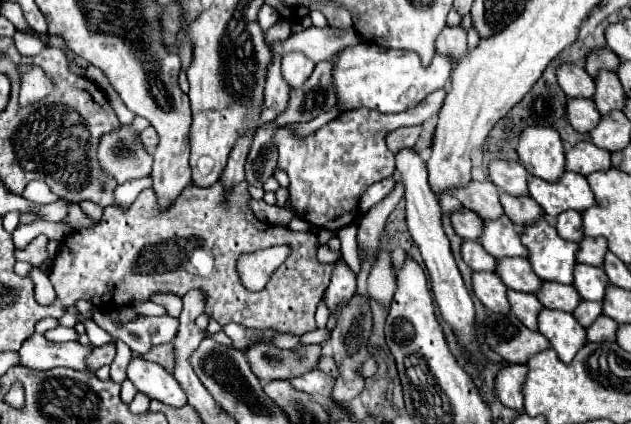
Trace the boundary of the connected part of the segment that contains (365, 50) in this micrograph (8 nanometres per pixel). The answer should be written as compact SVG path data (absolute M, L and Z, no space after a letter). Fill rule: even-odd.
M376 44L350 46L342 50L334 62L336 62L334 84L338 90L338 104L342 106L342 110L366 106L384 114L394 114L406 108L414 108L428 94L432 94L438 88L444 88L454 66L454 58L436 52L432 64L424 68L416 52L388 50L388 48L378 48Z

